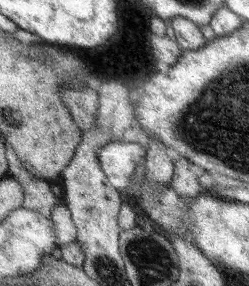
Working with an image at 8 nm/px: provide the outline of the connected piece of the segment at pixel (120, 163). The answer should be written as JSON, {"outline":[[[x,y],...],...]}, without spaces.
{"outline":[[[119,140],[102,147],[98,152],[98,160],[108,182],[124,192],[130,185],[130,178],[134,176],[136,167],[146,155],[145,144],[125,143]]]}

